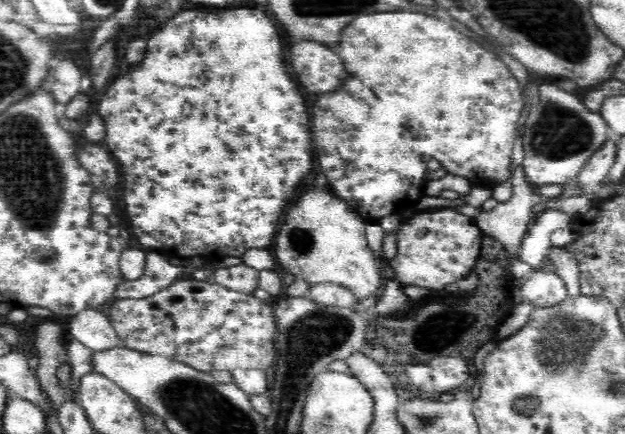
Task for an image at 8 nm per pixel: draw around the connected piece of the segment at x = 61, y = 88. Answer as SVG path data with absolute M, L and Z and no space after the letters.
M62 60L57 64L54 72L54 82L52 82L50 90L52 90L51 95L60 108L69 103L74 96L80 94L82 76L82 69L70 60Z

